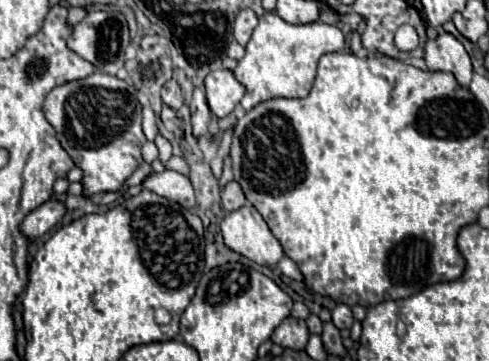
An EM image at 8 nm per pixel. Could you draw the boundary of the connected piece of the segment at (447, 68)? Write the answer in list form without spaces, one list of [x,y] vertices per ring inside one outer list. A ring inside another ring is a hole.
[[[439,30],[437,38],[425,42],[425,64],[429,70],[451,72],[463,88],[469,88],[473,76],[471,58],[453,34]]]

